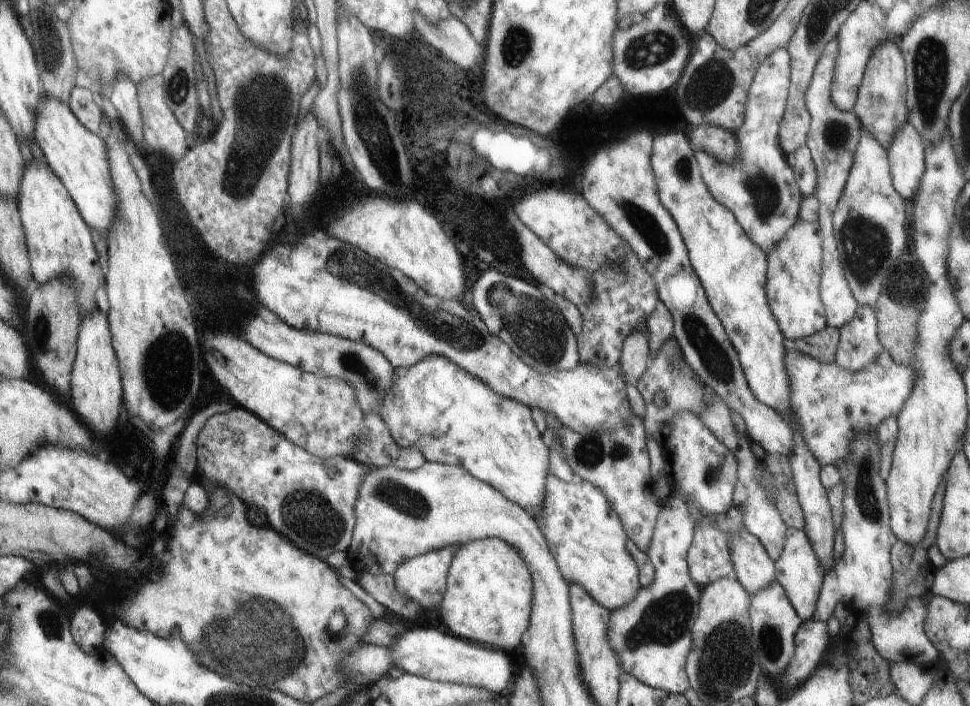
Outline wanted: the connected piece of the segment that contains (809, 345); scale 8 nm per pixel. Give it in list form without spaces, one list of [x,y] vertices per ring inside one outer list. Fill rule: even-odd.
[[[825,326],[821,332],[815,332],[807,338],[795,340],[793,348],[805,352],[807,356],[817,358],[819,362],[835,362],[835,352],[839,346],[839,328],[833,326]]]

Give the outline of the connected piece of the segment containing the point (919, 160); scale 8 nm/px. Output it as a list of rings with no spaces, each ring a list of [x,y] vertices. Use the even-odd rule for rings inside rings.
[[[903,124],[889,146],[893,188],[903,200],[915,200],[925,172],[925,146],[911,124]]]

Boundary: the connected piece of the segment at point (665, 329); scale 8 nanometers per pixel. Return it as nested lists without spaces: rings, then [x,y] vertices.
[[[659,300],[655,304],[655,310],[649,314],[647,318],[647,334],[649,334],[649,358],[655,360],[659,348],[669,340],[673,338],[673,330],[675,330],[675,324],[673,324],[673,318],[669,314],[669,310],[665,308],[665,304]]]

